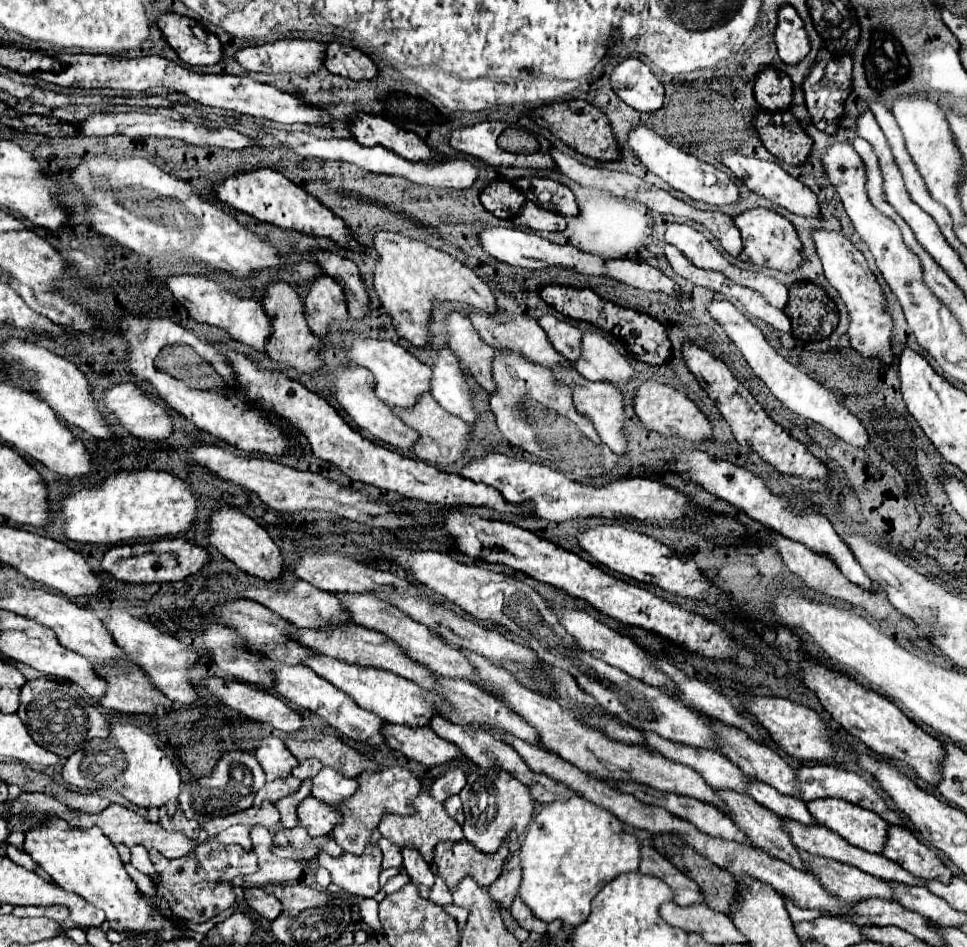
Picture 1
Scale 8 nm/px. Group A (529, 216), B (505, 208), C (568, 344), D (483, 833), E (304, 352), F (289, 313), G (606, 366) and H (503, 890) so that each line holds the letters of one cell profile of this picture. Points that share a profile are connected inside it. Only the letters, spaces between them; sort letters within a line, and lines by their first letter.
A
B
C
D
E F
G
H

